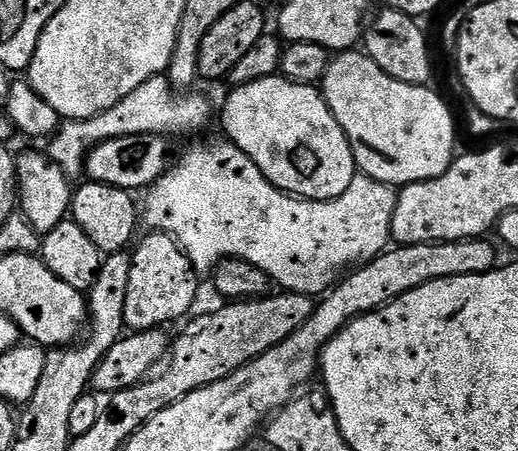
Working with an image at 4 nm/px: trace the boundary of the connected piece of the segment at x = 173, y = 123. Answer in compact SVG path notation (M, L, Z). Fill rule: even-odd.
M159 75L140 83L132 95L124 95L116 107L104 111L98 117L90 117L86 121L71 121L68 128L74 136L74 145L65 145L64 142L55 140L52 156L59 162L67 174L83 168L86 154L100 142L110 137L131 137L141 133L158 133L161 137L175 139L181 133L198 133L210 121L210 105L202 97L197 97L197 92L175 89L170 83L170 78Z

